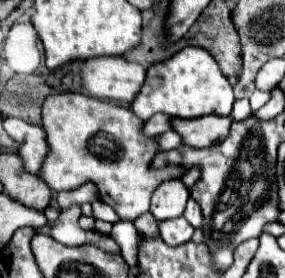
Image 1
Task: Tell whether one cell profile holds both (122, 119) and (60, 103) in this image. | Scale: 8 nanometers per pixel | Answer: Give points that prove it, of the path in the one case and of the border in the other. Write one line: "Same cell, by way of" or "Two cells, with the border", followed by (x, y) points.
Same cell, by way of (92, 122)

